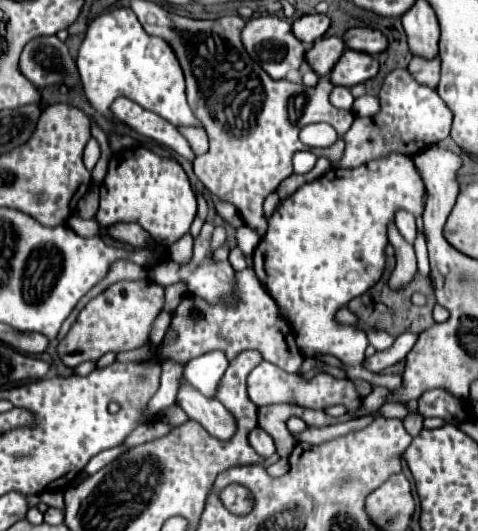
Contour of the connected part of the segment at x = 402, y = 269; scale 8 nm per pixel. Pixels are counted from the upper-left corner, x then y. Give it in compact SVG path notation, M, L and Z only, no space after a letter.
M389 224L389 234L387 236L389 236L389 242L395 248L395 258L397 258L397 266L391 274L389 286L391 288L401 288L413 278L413 274L417 270L415 250L413 250L411 244L407 244L407 240L403 240L403 236L399 236L399 230L395 228L395 224Z

